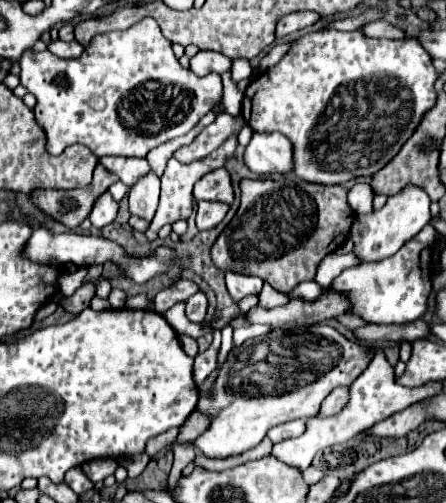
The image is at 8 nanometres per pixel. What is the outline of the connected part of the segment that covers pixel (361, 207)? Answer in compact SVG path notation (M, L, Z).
M358 183L358 185L350 187L348 203L350 203L350 207L354 209L356 215L360 215L360 213L372 213L374 211L372 199L374 199L374 191L372 191L370 185Z

